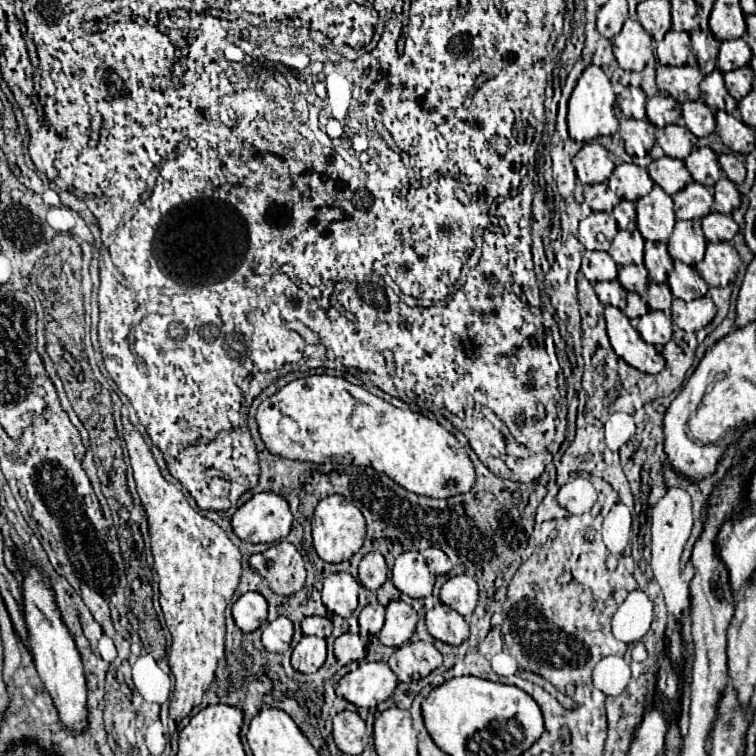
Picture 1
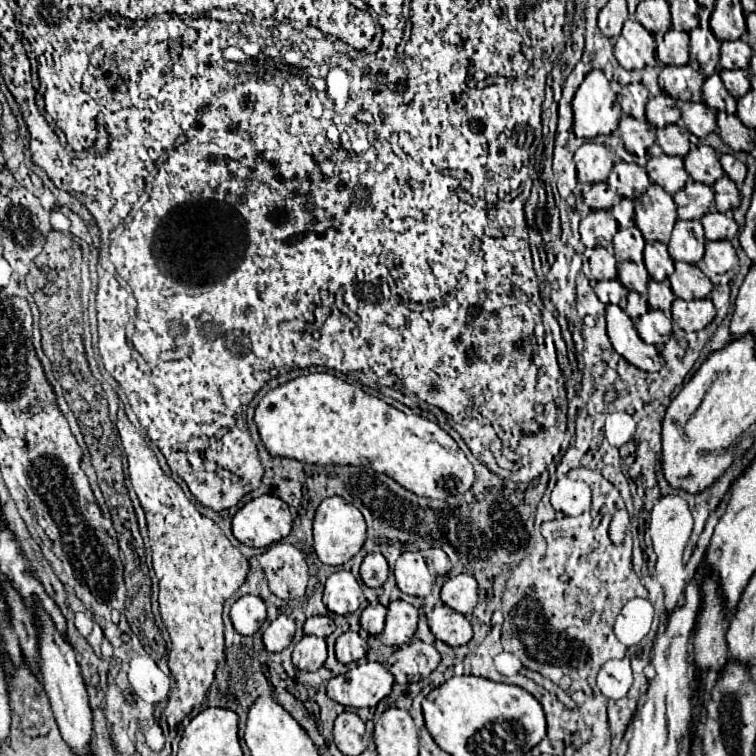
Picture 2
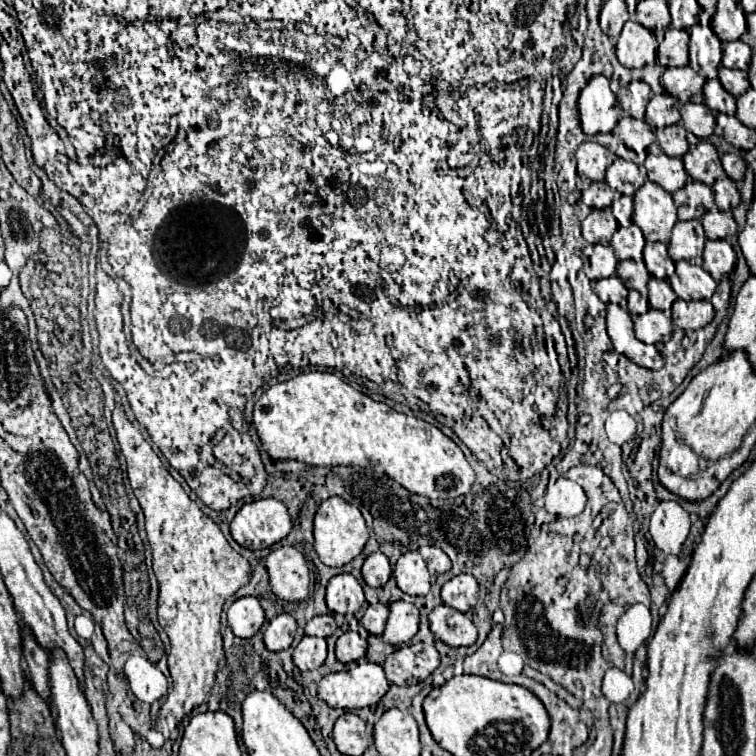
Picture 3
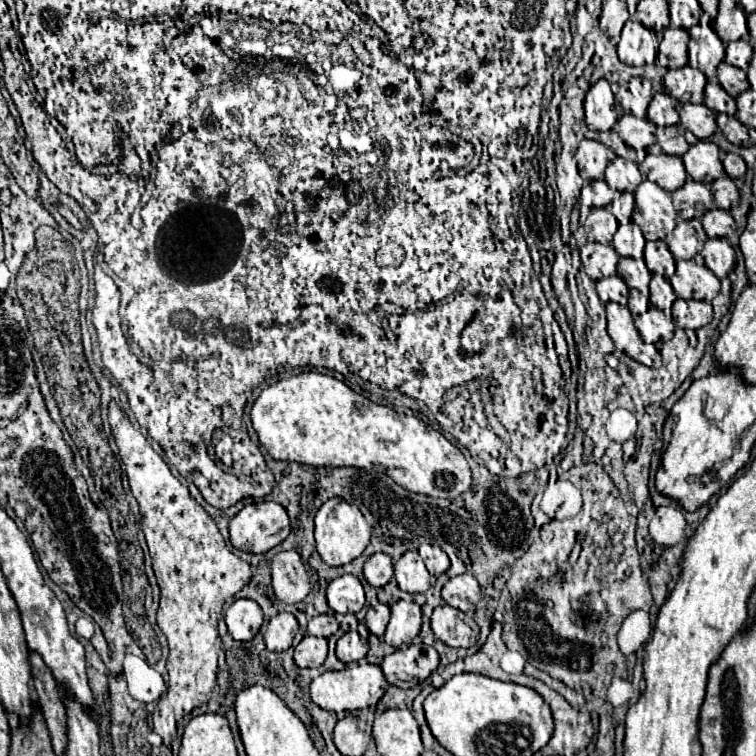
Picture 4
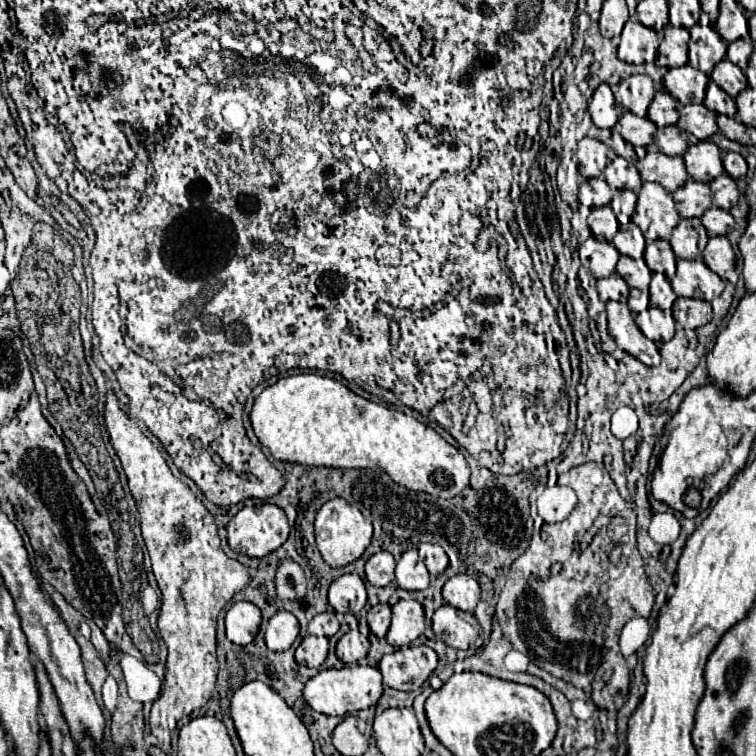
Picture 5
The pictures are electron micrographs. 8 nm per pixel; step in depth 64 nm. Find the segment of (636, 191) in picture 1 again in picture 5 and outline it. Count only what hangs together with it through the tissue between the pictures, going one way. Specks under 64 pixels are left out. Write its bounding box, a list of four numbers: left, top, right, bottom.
[604,158,642,190]

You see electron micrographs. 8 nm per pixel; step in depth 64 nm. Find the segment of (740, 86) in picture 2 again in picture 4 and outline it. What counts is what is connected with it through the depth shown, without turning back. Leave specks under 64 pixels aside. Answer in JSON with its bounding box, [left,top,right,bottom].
[718,62,748,98]

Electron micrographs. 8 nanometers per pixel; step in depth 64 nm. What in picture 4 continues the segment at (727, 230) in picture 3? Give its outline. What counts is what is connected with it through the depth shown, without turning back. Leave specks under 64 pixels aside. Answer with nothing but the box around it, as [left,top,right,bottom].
[702,208,736,238]

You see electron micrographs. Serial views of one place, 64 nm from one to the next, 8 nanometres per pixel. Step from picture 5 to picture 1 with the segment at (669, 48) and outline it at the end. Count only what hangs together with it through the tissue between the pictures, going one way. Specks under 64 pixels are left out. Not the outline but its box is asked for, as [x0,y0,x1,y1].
[656,30,697,66]

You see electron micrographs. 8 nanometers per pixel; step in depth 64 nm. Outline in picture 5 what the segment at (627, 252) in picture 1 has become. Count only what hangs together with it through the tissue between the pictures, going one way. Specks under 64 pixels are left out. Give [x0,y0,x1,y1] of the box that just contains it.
[612,222,646,258]

